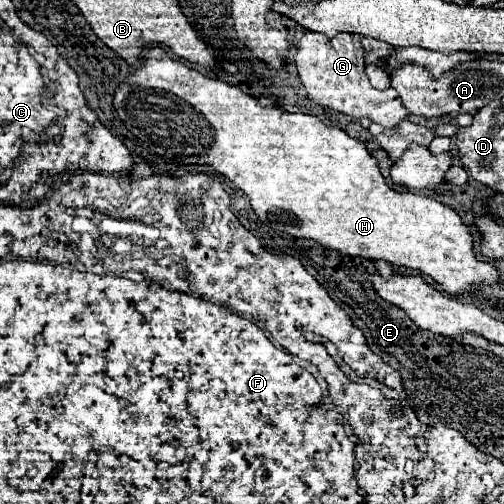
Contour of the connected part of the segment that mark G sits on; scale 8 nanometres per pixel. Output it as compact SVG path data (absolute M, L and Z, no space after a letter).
M304 31L304 35L300 37L300 41L296 45L294 63L298 67L302 85L308 91L308 97L318 105L346 113L354 119L370 117L374 123L378 123L382 127L394 127L404 117L412 117L414 123L422 123L422 125L432 125L432 127L438 125L438 119L414 117L414 115L406 113L398 93L394 93L392 87L386 89L386 93L382 93L370 85L370 81L364 73L362 47L350 33L338 33L336 37L324 37L322 33Z

